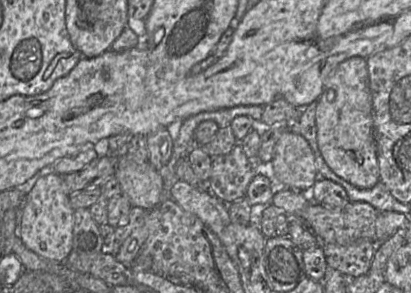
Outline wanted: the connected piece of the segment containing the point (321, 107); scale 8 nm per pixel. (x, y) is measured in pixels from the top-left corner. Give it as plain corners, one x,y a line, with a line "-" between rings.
354,56
341,62
326,79
324,90
316,102
317,143
327,165
335,174
357,188
374,187
380,181
380,172
373,130
372,93
366,58

